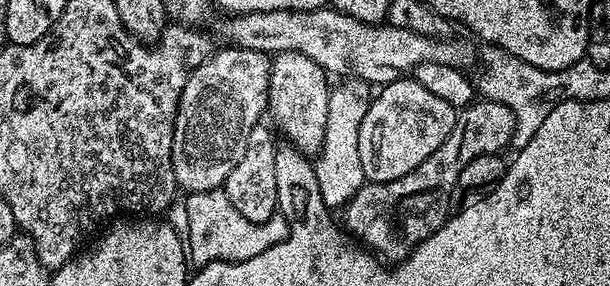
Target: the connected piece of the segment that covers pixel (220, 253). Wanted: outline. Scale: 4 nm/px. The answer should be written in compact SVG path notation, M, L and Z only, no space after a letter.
M223 188L189 193L185 196L190 235L186 239L188 259L193 268L210 262L242 262L260 255L269 247L282 242L289 236L289 223L285 214L277 213L264 224L251 223L235 210Z

